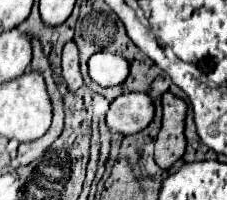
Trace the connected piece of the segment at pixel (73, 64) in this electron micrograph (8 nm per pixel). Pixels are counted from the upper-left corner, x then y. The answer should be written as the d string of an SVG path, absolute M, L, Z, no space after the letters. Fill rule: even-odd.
M71 40L63 46L63 78L69 86L69 90L77 90L83 86L83 76L81 76L81 70L79 70L79 50L77 50L77 44Z

